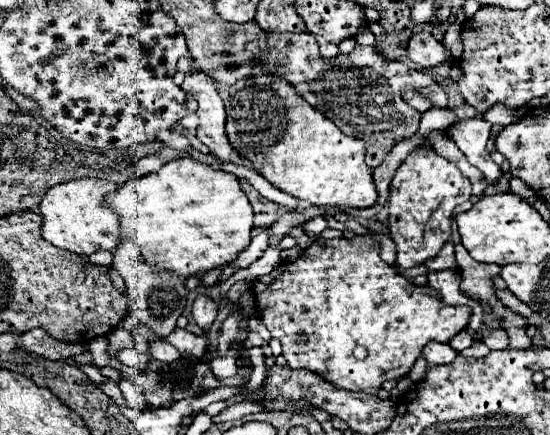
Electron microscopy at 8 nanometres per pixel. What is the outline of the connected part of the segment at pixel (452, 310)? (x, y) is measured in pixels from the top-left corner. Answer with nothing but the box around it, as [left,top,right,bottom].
[252,235,470,395]

